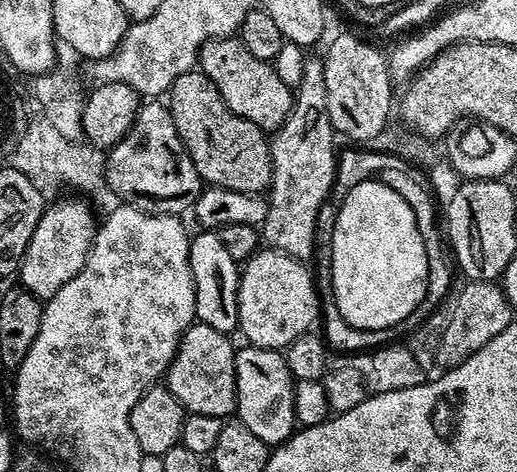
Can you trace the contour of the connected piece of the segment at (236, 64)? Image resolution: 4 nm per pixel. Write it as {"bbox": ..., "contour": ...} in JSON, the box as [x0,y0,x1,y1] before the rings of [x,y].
{"bbox":[197,37,294,132],"contour":[[[241,37],[213,38],[202,46],[198,53],[197,65],[203,74],[216,84],[224,104],[236,116],[244,116],[244,120],[252,120],[252,124],[259,126],[261,130],[273,132],[281,128],[284,120],[288,120],[288,112],[294,103],[294,94],[291,87],[276,76],[271,63],[260,60],[244,48]]]}

